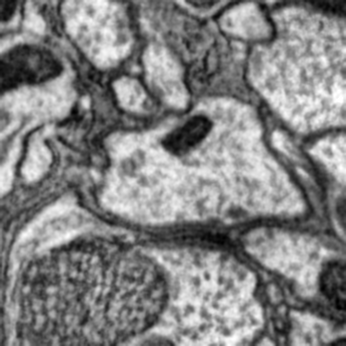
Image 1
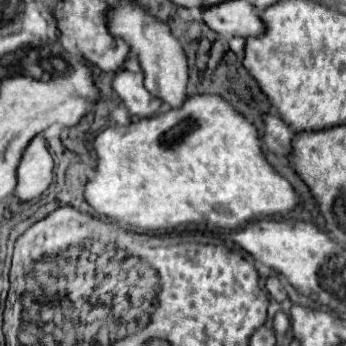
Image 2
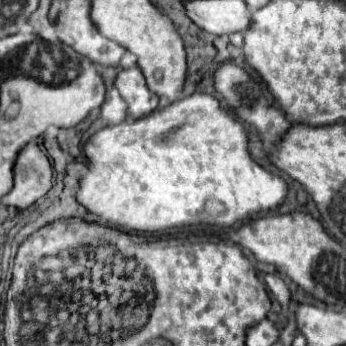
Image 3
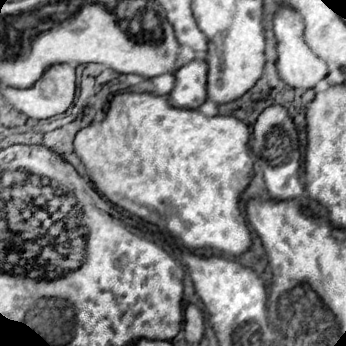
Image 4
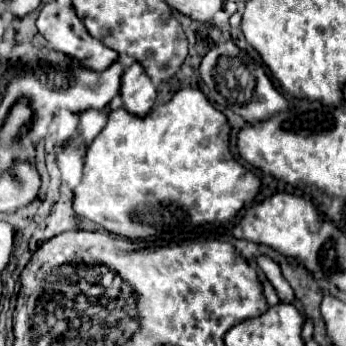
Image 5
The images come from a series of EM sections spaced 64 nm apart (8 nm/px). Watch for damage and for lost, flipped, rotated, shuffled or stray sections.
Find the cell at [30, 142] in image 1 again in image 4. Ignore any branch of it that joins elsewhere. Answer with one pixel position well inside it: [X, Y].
[51, 96]

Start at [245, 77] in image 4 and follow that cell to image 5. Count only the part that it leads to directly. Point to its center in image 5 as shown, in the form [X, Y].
[117, 2]

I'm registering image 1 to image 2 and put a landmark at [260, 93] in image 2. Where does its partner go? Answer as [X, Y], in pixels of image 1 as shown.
[260, 93]

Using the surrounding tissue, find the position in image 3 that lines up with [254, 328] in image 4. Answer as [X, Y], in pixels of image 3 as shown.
[330, 251]

